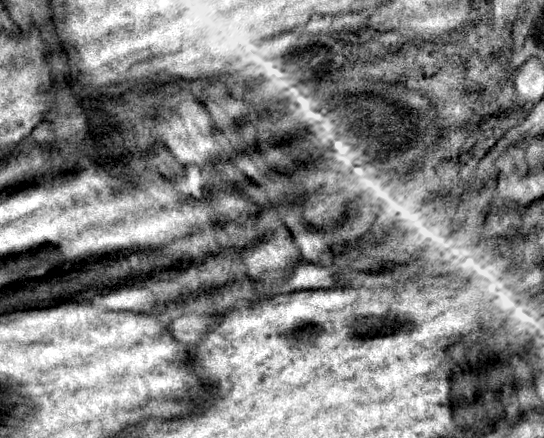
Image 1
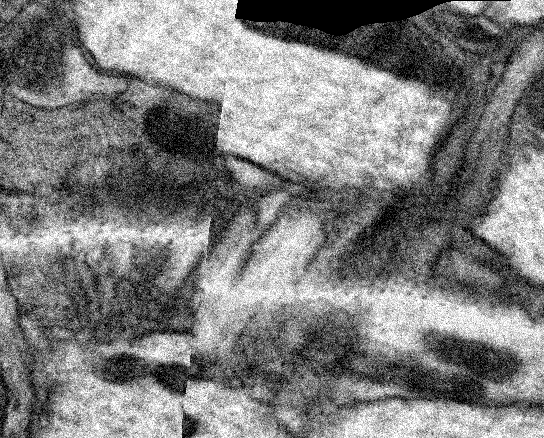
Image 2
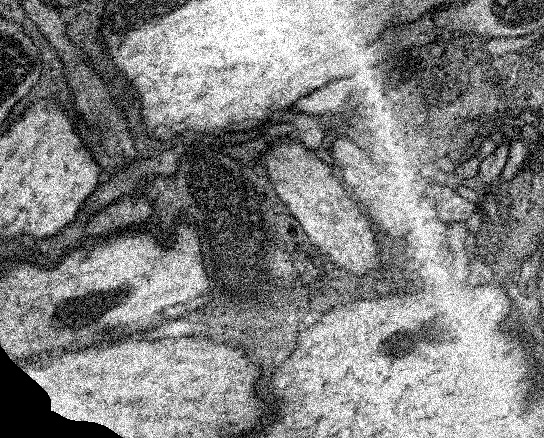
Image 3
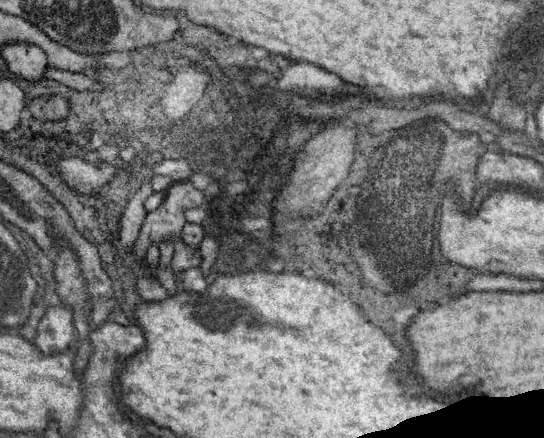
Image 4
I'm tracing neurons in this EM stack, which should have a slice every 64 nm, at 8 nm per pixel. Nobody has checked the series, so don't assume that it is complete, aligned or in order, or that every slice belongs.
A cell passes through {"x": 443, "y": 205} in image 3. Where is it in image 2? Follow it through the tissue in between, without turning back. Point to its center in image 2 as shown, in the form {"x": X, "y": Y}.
{"x": 106, "y": 269}

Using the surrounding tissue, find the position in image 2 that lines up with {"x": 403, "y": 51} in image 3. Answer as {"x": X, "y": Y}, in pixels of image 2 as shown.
{"x": 162, "y": 112}

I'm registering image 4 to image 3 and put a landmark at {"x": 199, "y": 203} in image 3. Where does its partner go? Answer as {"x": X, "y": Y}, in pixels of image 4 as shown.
{"x": 434, "y": 161}

